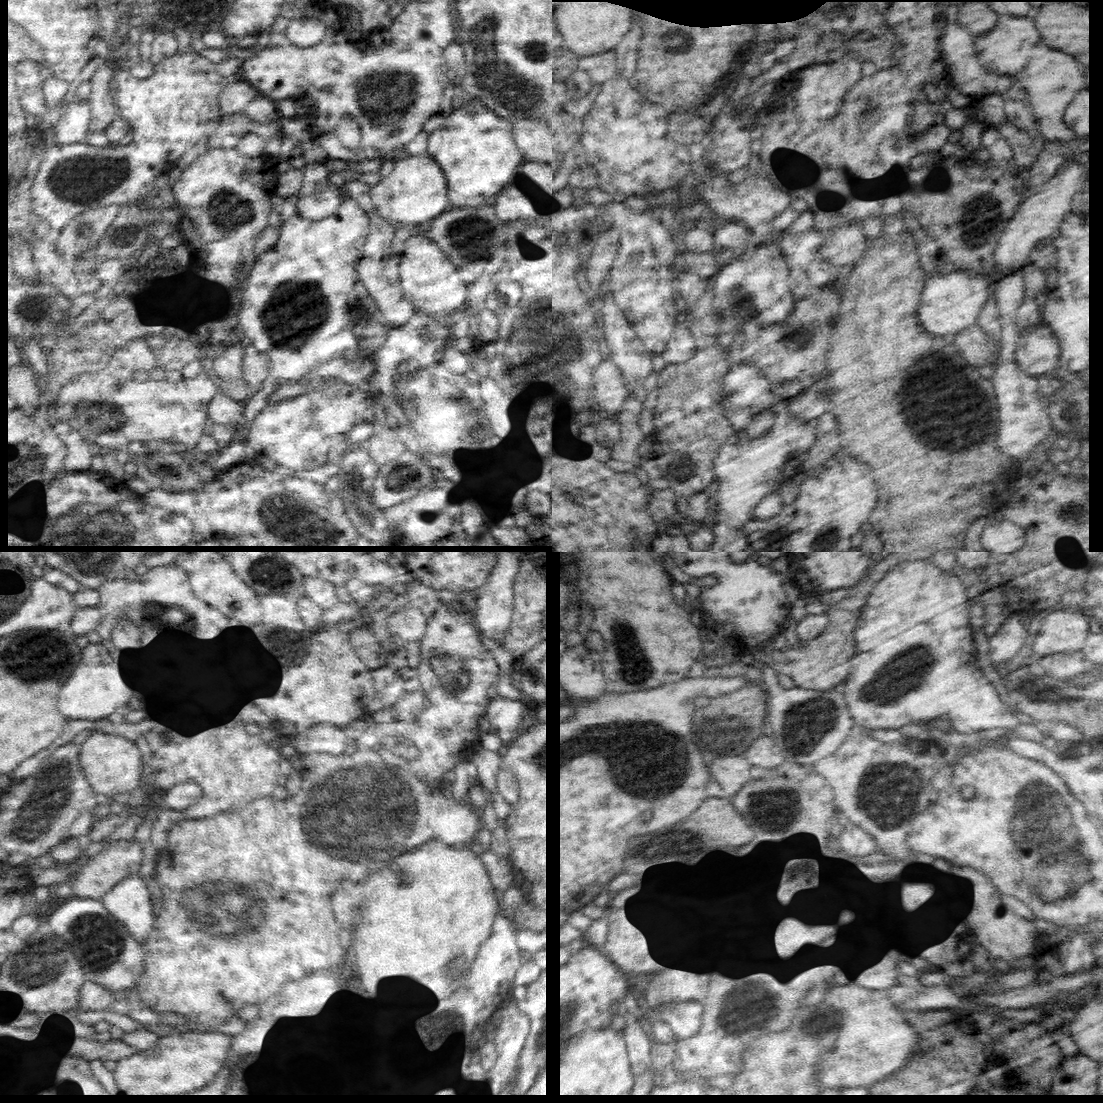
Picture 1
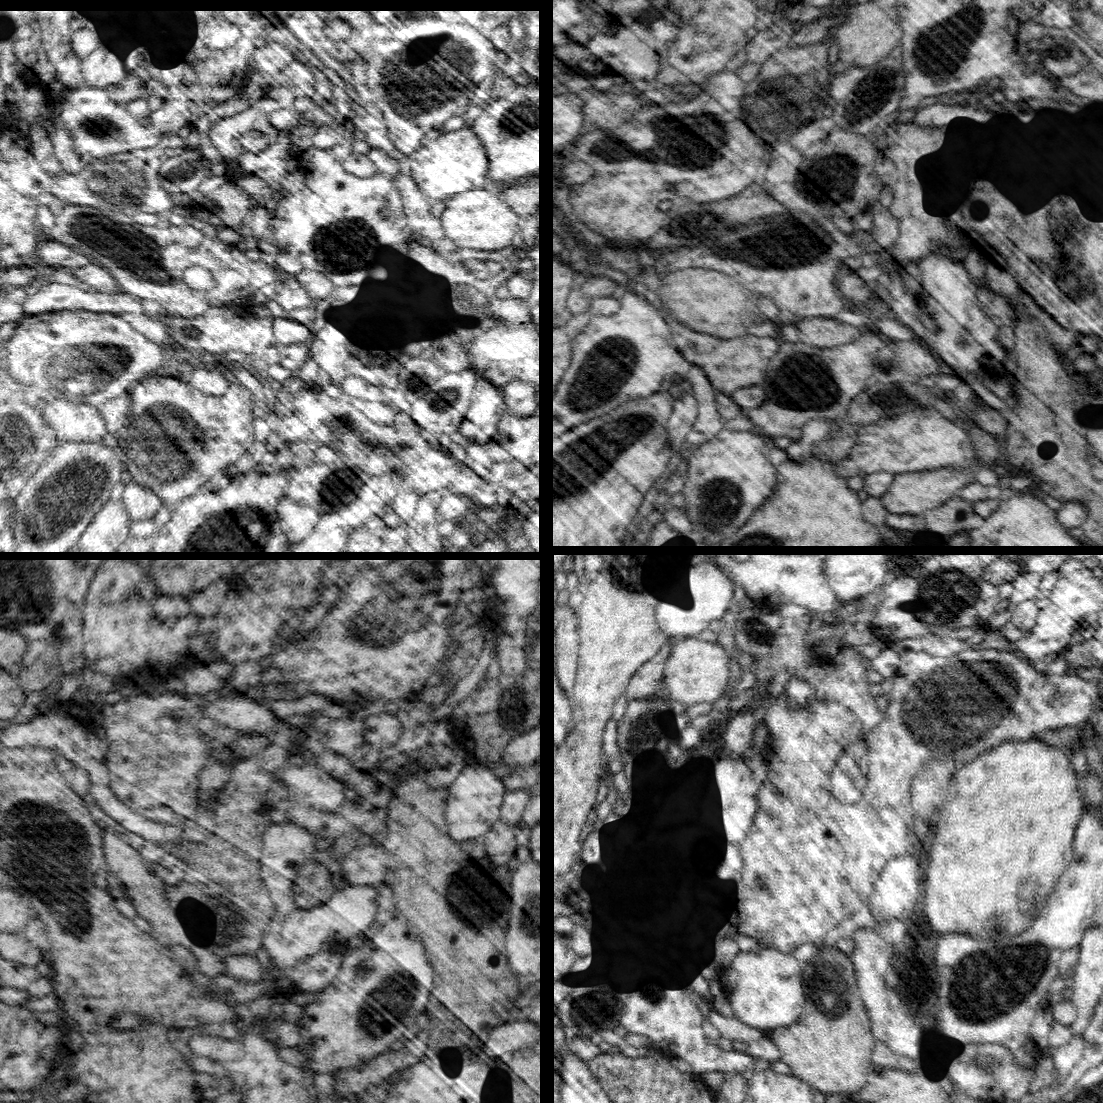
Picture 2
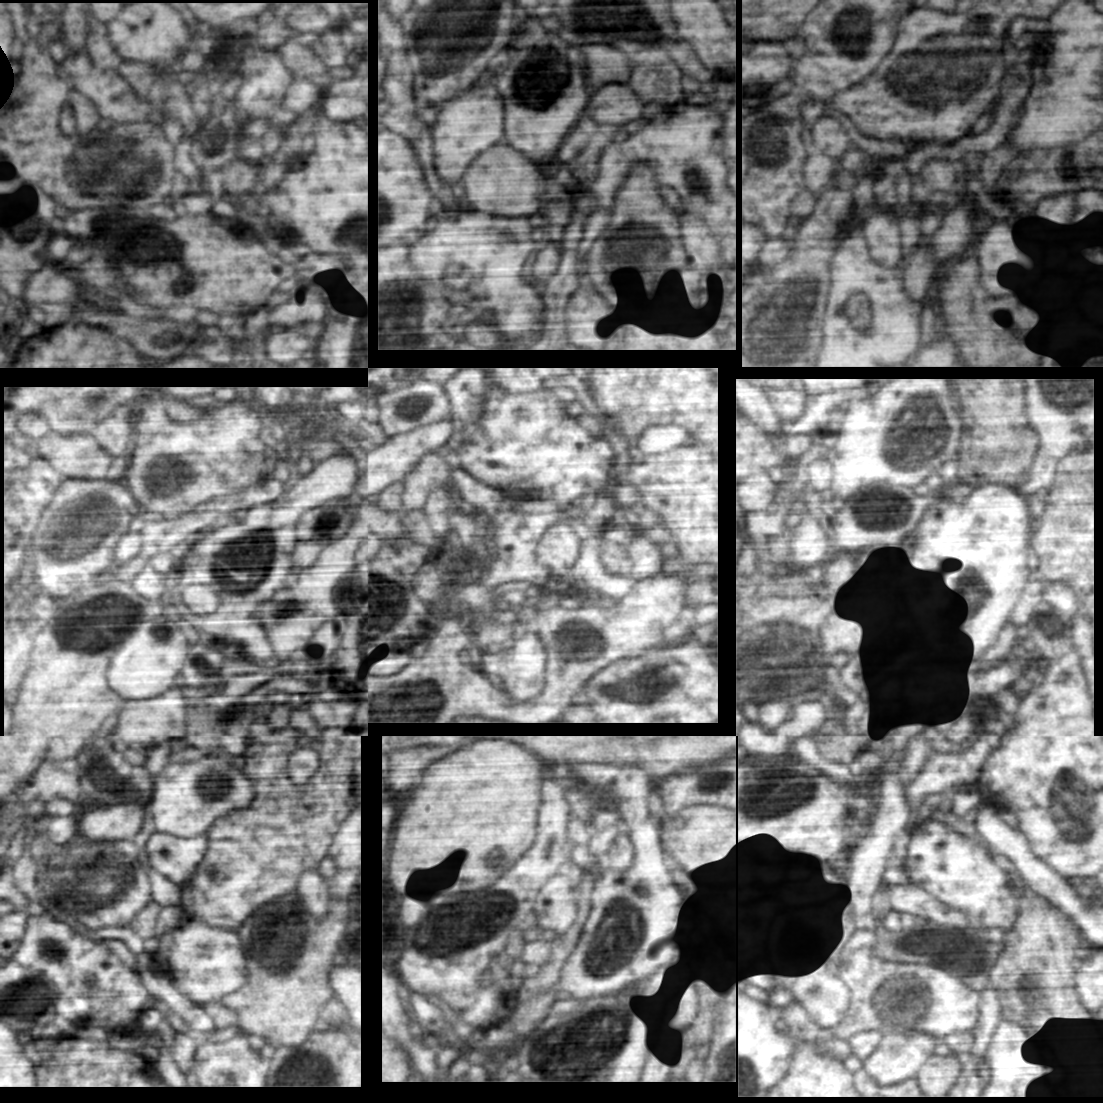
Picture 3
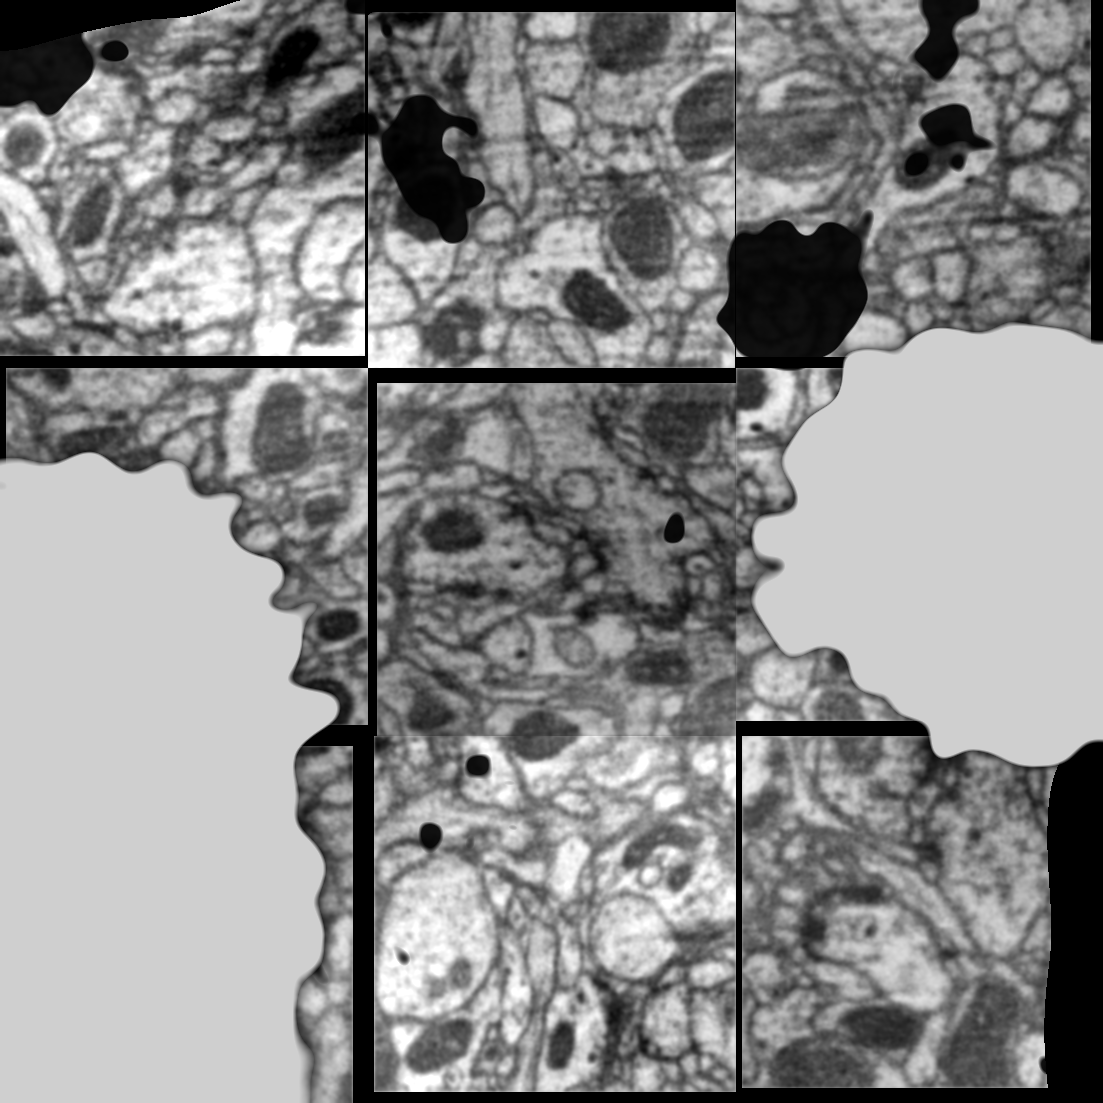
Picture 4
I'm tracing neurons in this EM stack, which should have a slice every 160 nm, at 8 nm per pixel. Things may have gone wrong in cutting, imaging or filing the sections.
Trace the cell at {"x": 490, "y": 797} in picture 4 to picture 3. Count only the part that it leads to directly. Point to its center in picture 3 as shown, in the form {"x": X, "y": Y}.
{"x": 522, "y": 668}

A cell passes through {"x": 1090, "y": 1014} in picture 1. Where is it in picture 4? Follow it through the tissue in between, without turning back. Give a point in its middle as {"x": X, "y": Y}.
{"x": 1032, "y": 1054}

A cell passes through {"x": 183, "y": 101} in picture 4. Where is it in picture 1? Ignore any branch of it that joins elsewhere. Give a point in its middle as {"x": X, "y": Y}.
{"x": 236, "y": 97}

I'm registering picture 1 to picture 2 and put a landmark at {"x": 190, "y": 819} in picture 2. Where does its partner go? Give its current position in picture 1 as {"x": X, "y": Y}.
{"x": 671, "y": 339}

